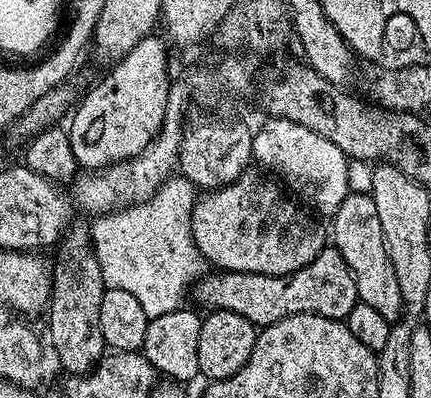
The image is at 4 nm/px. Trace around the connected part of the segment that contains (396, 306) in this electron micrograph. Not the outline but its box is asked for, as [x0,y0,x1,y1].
[332,192,403,324]

